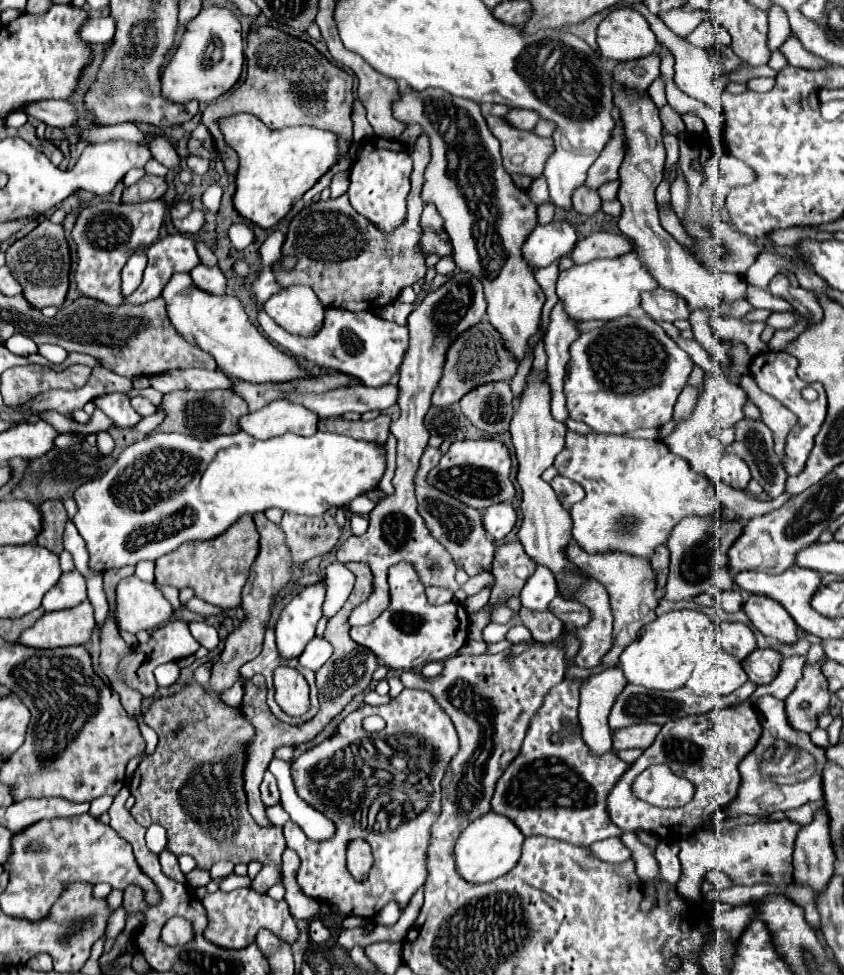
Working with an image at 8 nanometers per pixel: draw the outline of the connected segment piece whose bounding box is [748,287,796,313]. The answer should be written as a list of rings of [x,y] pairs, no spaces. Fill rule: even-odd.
[[[748,287],[748,303],[752,307],[764,307],[764,309],[770,309],[770,311],[792,311],[792,313],[796,313],[796,309],[788,301],[774,297],[766,289]]]

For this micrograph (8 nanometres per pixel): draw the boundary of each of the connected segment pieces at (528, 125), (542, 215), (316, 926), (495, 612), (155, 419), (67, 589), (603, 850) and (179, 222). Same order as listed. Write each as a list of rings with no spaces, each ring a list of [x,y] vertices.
[[[510,109],[504,115],[504,119],[510,121],[508,125],[512,125],[516,129],[522,129],[522,131],[530,131],[538,123],[538,115],[528,111],[528,109]]]
[[[546,203],[537,208],[538,225],[550,223],[554,219],[555,205],[553,203]]]
[[[314,917],[314,919],[310,921],[310,939],[312,939],[314,943],[324,945],[324,943],[330,941],[330,937],[332,937],[332,935],[330,935],[330,931],[326,929],[322,917]]]
[[[506,603],[496,607],[496,609],[492,609],[492,621],[494,623],[508,623],[510,619],[512,619],[512,611],[506,607]]]
[[[156,411],[154,415],[144,417],[134,429],[136,429],[136,431],[142,431],[142,433],[150,433],[150,431],[154,431],[162,421],[164,421],[164,411]]]
[[[78,571],[64,573],[60,581],[44,595],[42,607],[46,611],[60,611],[80,605],[86,599],[86,581]]]
[[[614,837],[614,839],[604,839],[604,841],[598,841],[598,843],[592,843],[588,847],[590,855],[594,855],[596,859],[600,861],[608,861],[608,863],[622,863],[626,859],[630,859],[630,851],[624,847],[624,843]]]
[[[194,209],[188,217],[176,219],[176,221],[174,221],[174,227],[176,227],[180,233],[186,233],[186,235],[198,233],[198,231],[204,227],[204,211],[202,211],[202,209]]]

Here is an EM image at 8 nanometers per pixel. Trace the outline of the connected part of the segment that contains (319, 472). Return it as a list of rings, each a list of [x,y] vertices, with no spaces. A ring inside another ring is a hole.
[[[242,431],[206,441],[180,433],[158,433],[130,445],[100,479],[84,483],[74,493],[78,513],[72,523],[86,541],[92,567],[106,571],[114,567],[136,565],[144,559],[154,561],[166,553],[172,553],[184,541],[214,539],[246,513],[254,515],[258,511],[278,507],[298,515],[324,515],[328,509],[342,507],[348,501],[376,489],[384,477],[384,471],[386,445],[358,441],[330,431],[318,431],[310,437],[286,433],[268,441],[254,439]],[[120,477],[124,481],[132,477],[132,483],[140,483],[140,491],[130,493],[134,499],[128,499],[128,491],[120,491]]]

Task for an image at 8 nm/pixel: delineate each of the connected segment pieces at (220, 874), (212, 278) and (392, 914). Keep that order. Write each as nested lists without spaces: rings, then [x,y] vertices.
[[[220,861],[220,863],[216,863],[216,865],[210,869],[210,879],[212,879],[212,881],[224,879],[224,877],[228,877],[228,875],[232,873],[232,869],[234,869],[234,863],[230,863],[230,861]]]
[[[200,261],[200,265],[196,265],[196,269],[190,271],[190,275],[192,275],[192,281],[194,281],[200,289],[204,289],[204,291],[214,293],[214,295],[226,293],[226,277],[224,277],[224,273],[220,271],[218,263],[212,265],[212,267],[208,267],[208,265],[204,265],[204,263]]]
[[[390,903],[390,905],[386,905],[386,907],[376,915],[376,923],[378,923],[378,925],[394,925],[394,923],[398,921],[400,913],[402,913],[400,905]]]

